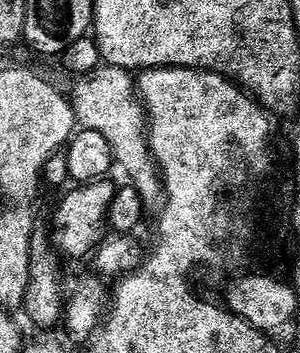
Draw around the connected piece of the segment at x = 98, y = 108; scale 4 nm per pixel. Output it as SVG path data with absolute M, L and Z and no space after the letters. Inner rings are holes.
M100 68L98 71L78 78L75 85L76 122L83 129L95 129L111 145L113 161L127 172L130 184L141 195L144 210L148 214L162 214L167 208L168 194L160 166L153 152L152 138L149 136L149 113L143 110L139 97L135 94L135 81L126 69Z

